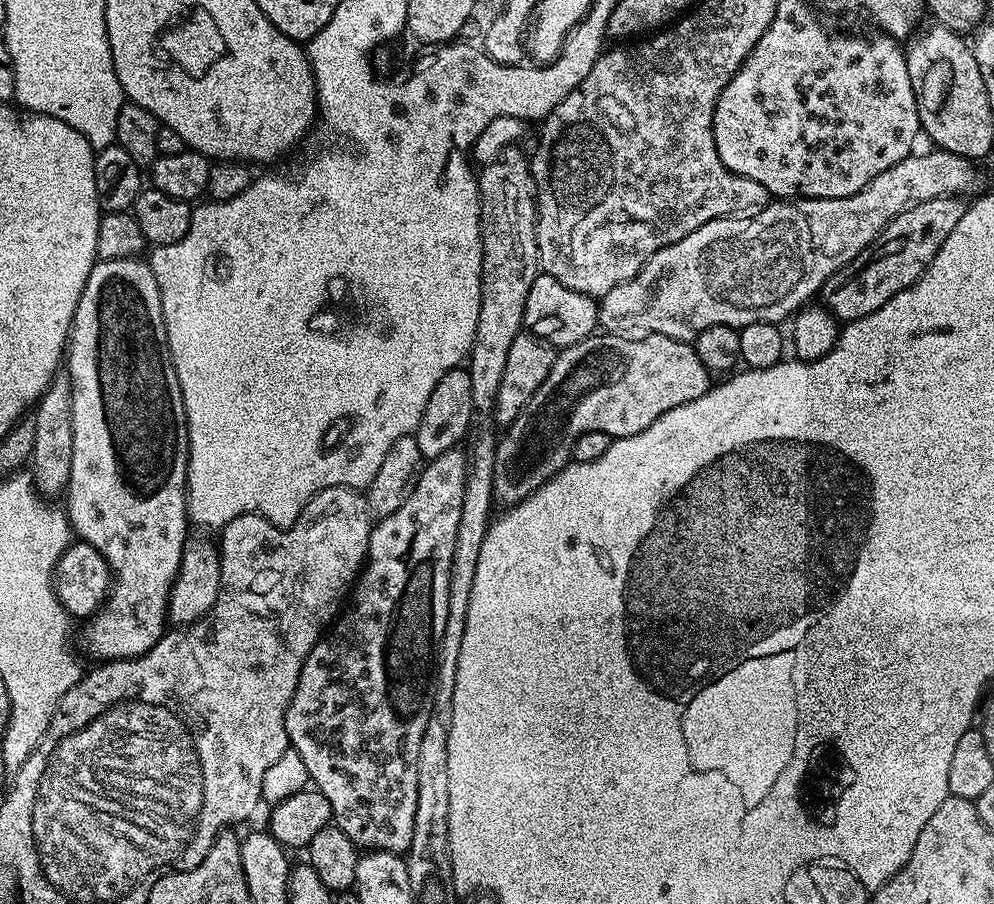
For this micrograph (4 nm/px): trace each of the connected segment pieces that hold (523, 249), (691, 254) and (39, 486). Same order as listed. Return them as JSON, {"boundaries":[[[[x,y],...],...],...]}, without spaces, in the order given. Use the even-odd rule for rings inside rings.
{"boundaries":[[[[513,146],[504,148],[490,163],[483,165],[479,173],[480,185],[480,237],[482,238],[482,274],[480,275],[480,302],[478,325],[475,331],[466,367],[470,374],[471,402],[475,411],[491,411],[496,404],[503,371],[511,343],[521,335],[524,325],[526,296],[534,278],[541,275],[538,238],[536,237],[536,183],[532,177],[532,166],[527,155],[523,156]]],[[[931,150],[925,156],[913,154],[906,157],[902,162],[898,162],[894,166],[890,166],[890,170],[886,170],[882,174],[878,174],[878,178],[874,178],[862,190],[858,190],[858,194],[847,196],[846,198],[818,198],[817,200],[785,200],[779,202],[770,202],[765,208],[753,211],[751,214],[737,214],[734,216],[723,216],[717,220],[706,222],[706,226],[702,226],[698,230],[694,230],[690,234],[686,234],[686,238],[682,238],[678,242],[674,242],[670,246],[666,246],[662,250],[654,253],[650,259],[644,263],[642,270],[638,270],[638,274],[634,274],[634,278],[630,278],[626,282],[622,282],[618,286],[614,286],[614,290],[610,290],[605,296],[599,297],[598,307],[600,309],[600,318],[598,321],[599,327],[608,334],[651,334],[653,336],[665,336],[666,338],[674,338],[675,340],[685,340],[688,343],[693,343],[703,330],[709,329],[710,326],[726,325],[734,329],[742,329],[754,323],[780,324],[781,321],[795,315],[804,305],[809,303],[808,300],[813,298],[823,288],[824,283],[835,274],[839,268],[846,262],[850,262],[854,258],[858,258],[858,254],[862,254],[862,250],[866,250],[866,246],[870,246],[870,242],[876,240],[876,236],[906,208],[915,208],[918,202],[926,202],[930,198],[942,198],[943,196],[960,196],[964,192],[975,193],[976,188],[976,168],[977,165],[971,160],[965,160],[963,156],[946,152],[943,150]]],[[[61,370],[40,396],[34,408],[34,450],[30,475],[36,491],[48,498],[65,491],[70,478],[70,462],[74,458],[74,422],[72,421],[72,377]]]]}

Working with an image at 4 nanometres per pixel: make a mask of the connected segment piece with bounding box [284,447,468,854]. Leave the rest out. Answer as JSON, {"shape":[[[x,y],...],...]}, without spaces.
{"shape":[[[455,447],[431,457],[421,467],[420,476],[410,498],[406,498],[406,502],[402,502],[402,506],[398,506],[394,514],[382,516],[377,520],[370,534],[368,559],[350,593],[346,611],[337,615],[334,623],[314,646],[314,650],[310,650],[302,666],[294,698],[290,698],[290,706],[284,715],[291,751],[297,752],[302,762],[306,762],[309,781],[314,785],[315,791],[322,793],[326,802],[330,802],[335,827],[342,829],[360,850],[404,854],[410,846],[410,838],[414,838],[414,809],[418,807],[418,746],[422,743],[422,734],[426,731],[426,722],[430,719],[436,689],[437,645],[442,642],[442,634],[446,627],[451,560],[454,558],[455,539],[458,535],[459,519],[462,517],[463,487],[466,486],[468,457],[460,451],[459,447]]]}

